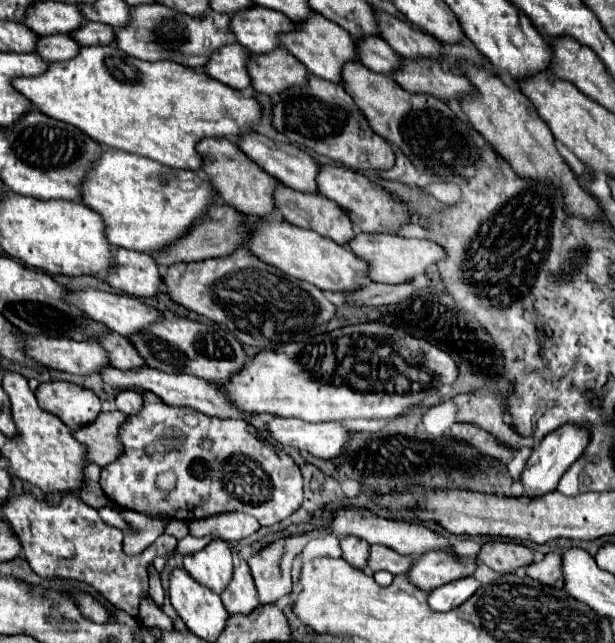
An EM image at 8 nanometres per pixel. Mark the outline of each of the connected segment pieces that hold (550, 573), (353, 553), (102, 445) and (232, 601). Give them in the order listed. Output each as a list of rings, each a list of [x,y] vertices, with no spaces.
[[[548,552],[540,562],[532,562],[526,566],[526,574],[542,584],[562,588],[562,556],[558,552]]]
[[[346,536],[340,540],[340,548],[342,548],[342,558],[358,568],[366,568],[366,558],[368,558],[368,548],[370,544],[364,542],[358,536]]]
[[[100,412],[90,424],[84,424],[74,432],[74,438],[86,446],[86,460],[98,466],[106,466],[120,454],[120,442],[116,442],[116,430],[124,422],[126,414]]]
[[[238,558],[238,566],[234,566],[232,580],[220,596],[228,614],[248,614],[260,604],[250,568],[244,558]]]

